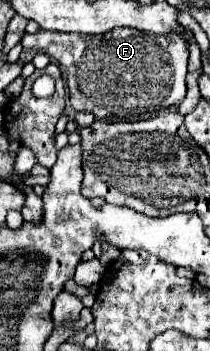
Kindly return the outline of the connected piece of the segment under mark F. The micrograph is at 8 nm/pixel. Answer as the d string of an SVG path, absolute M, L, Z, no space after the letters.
M40 28L36 34L24 34L20 44L48 54L64 66L72 108L92 112L96 120L138 118L180 104L186 96L188 48L176 32L152 38L150 32L136 28L116 28L100 36Z

